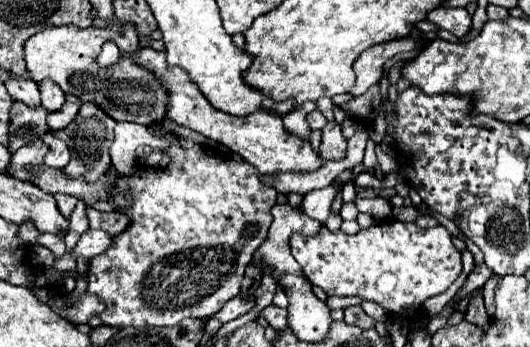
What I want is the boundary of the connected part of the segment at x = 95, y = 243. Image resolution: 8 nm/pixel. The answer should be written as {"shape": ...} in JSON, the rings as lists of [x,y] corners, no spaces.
{"shape":[[[88,229],[86,233],[82,233],[76,249],[74,249],[74,257],[76,255],[82,255],[86,259],[92,259],[96,255],[102,255],[108,247],[112,245],[112,235],[108,235],[106,231],[100,231],[100,229]]]}

